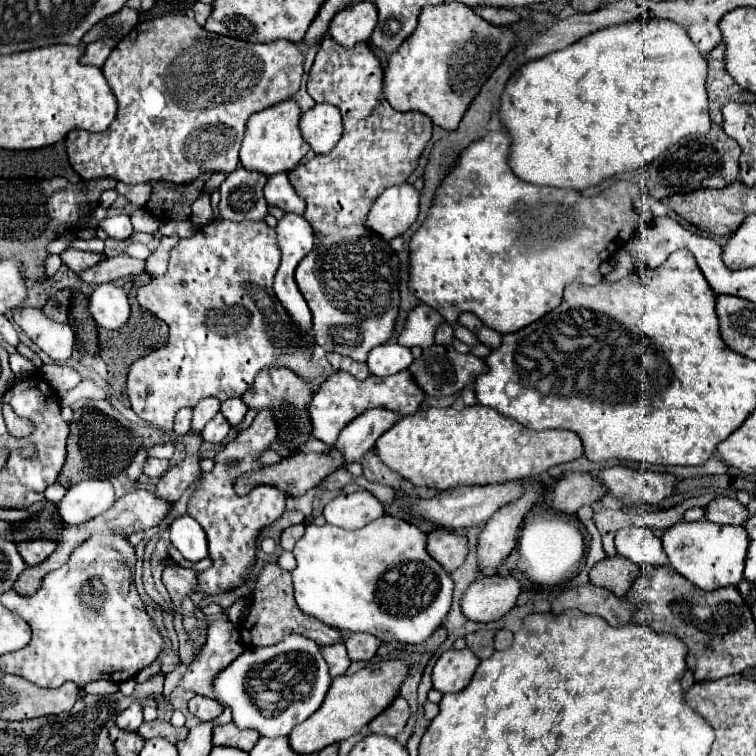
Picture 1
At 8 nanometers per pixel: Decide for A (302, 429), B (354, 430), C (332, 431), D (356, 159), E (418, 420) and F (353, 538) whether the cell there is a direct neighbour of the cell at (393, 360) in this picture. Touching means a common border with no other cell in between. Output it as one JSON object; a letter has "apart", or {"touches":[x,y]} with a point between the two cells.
{"A":"apart","B":"apart","C":{"touches":[388,375]},"D":{"touches":[374,347]},"E":"apart","F":"apart"}

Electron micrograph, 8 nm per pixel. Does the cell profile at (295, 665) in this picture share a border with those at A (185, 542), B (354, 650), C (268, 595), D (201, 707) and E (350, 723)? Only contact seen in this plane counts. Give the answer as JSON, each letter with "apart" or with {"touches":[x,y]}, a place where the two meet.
{"A":"apart","B":"apart","C":{"touches":[283,638]},"D":{"touches":[218,701]},"E":{"touches":[314,711]}}

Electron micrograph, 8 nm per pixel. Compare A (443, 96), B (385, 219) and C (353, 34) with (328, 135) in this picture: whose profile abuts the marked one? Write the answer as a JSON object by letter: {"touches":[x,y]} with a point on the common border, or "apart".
{"A":"apart","B":"apart","C":"apart"}

